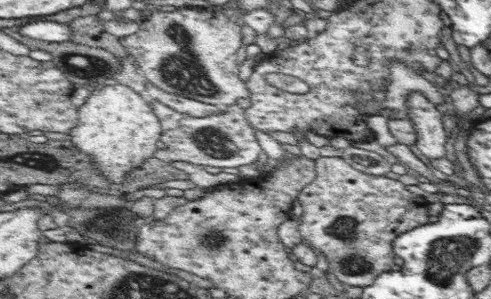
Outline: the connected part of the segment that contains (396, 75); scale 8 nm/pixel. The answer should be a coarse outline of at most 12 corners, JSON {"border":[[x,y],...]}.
{"border":[[398,60],[388,63],[390,85],[382,108],[407,117],[407,97],[420,92],[446,110],[437,86]]}

